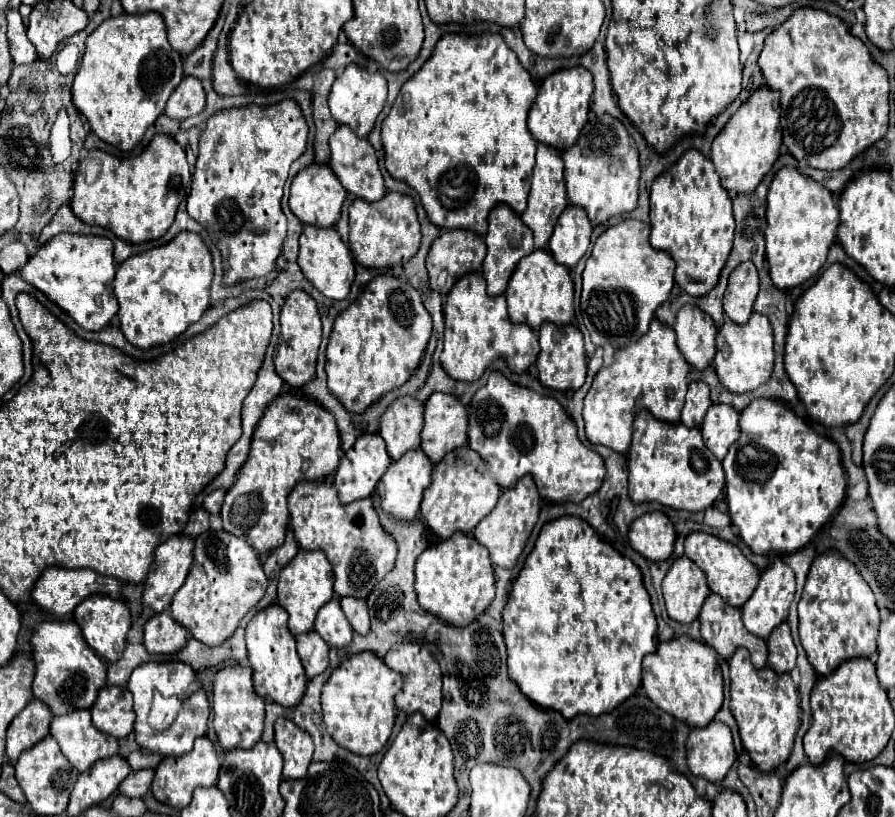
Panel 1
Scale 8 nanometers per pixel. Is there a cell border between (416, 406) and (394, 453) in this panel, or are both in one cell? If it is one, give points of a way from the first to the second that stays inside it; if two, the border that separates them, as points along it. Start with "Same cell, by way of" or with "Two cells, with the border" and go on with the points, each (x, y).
Same cell, by way of (399, 421), (398, 444)

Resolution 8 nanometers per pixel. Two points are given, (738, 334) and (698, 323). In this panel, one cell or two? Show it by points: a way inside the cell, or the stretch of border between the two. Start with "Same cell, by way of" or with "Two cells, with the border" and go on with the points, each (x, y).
Two cells, with the border (713, 364), (717, 352), (716, 338), (718, 333), (718, 326)

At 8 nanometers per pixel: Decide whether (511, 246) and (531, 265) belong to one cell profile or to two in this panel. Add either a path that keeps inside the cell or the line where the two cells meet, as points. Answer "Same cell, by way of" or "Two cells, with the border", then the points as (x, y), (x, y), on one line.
Two cells, with the border (504, 295), (517, 263), (523, 257), (530, 255), (536, 248)

